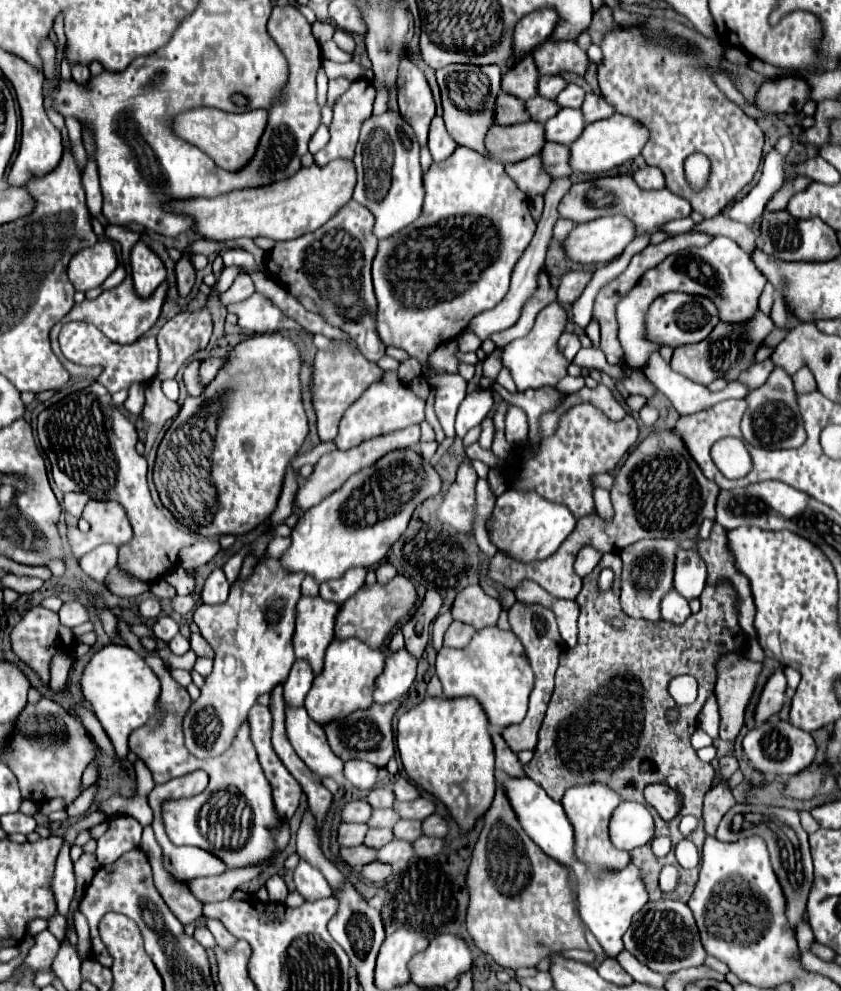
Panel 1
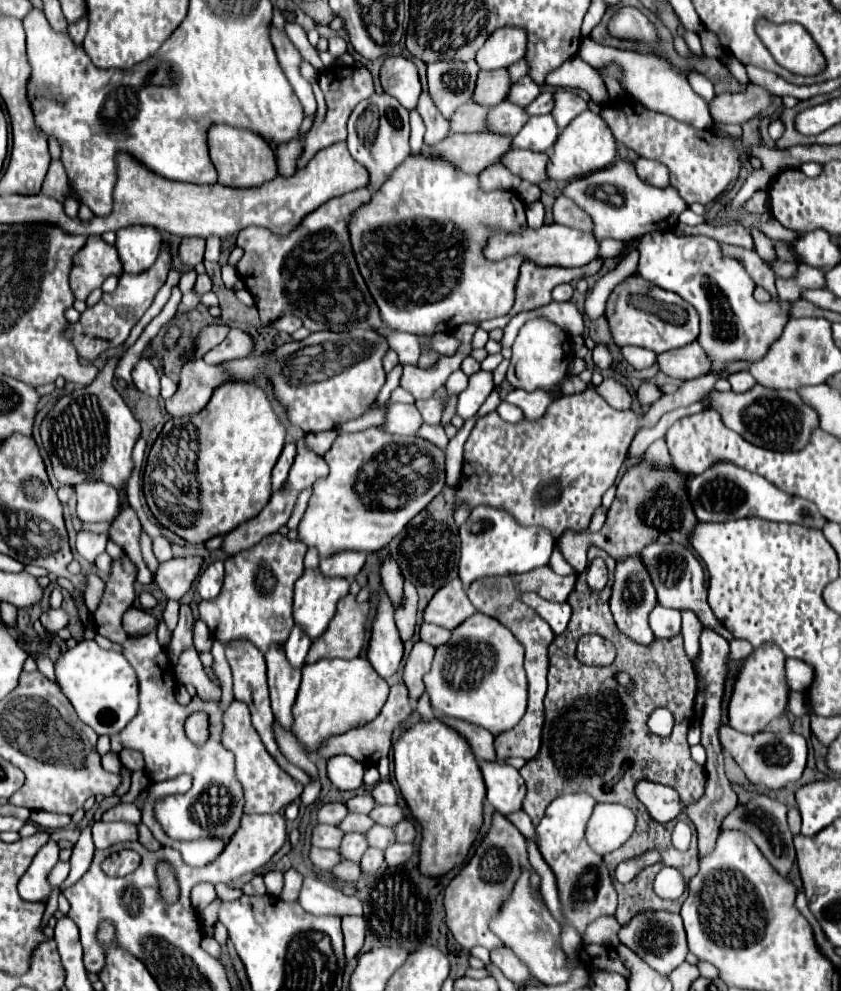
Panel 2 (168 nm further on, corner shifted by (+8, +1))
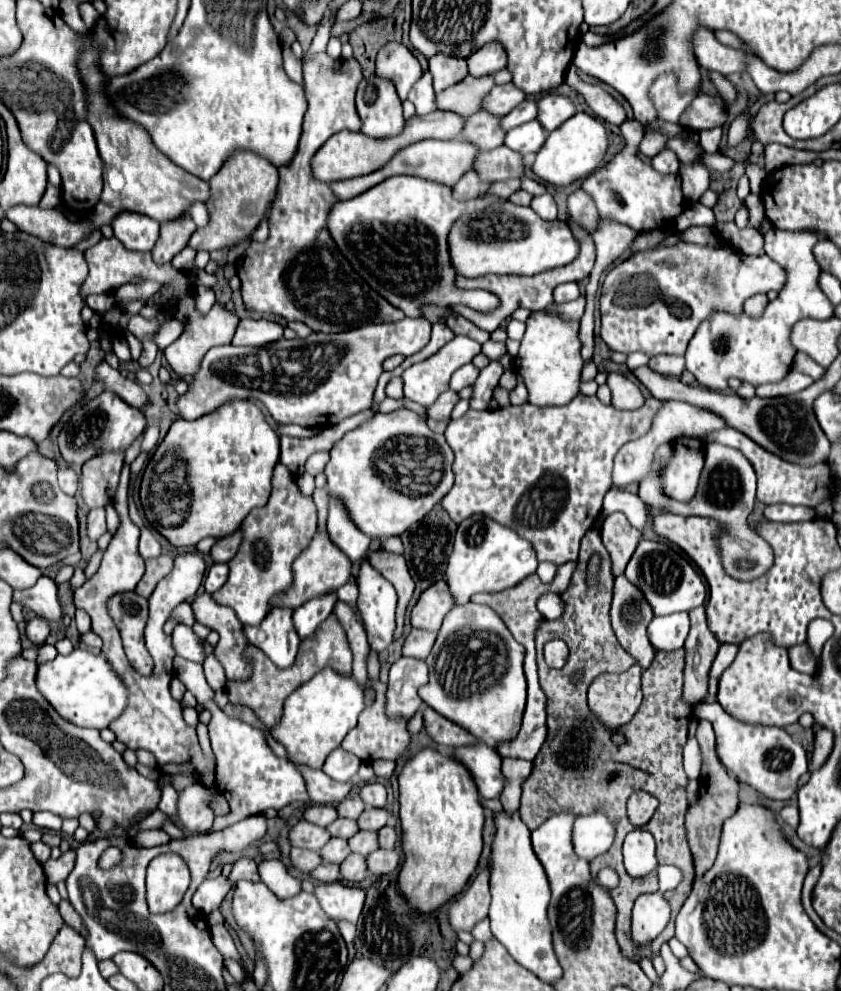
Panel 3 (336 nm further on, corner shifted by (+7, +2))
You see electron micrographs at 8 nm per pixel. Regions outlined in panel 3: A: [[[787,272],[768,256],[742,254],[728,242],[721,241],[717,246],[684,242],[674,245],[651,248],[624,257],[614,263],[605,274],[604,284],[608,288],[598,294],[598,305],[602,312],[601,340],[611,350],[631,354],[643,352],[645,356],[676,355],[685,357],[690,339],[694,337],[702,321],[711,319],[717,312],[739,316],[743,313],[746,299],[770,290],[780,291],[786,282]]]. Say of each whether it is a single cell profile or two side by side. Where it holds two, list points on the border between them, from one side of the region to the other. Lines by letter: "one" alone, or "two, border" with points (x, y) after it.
A: one

